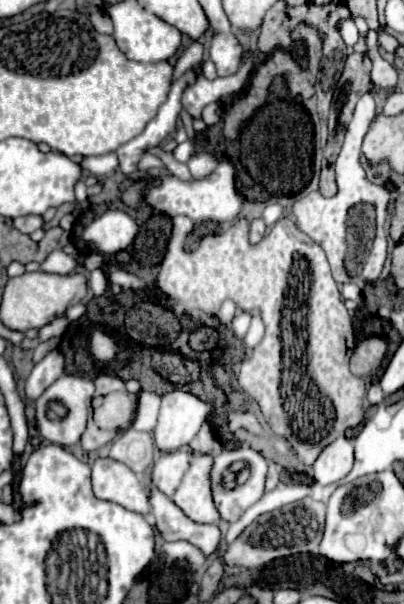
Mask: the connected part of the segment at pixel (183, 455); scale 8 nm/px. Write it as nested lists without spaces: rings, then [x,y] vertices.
[[[186,450],[162,454],[152,468],[152,476],[150,476],[152,484],[166,496],[172,496],[176,492],[176,486],[180,486],[190,460],[192,460],[192,454]]]

